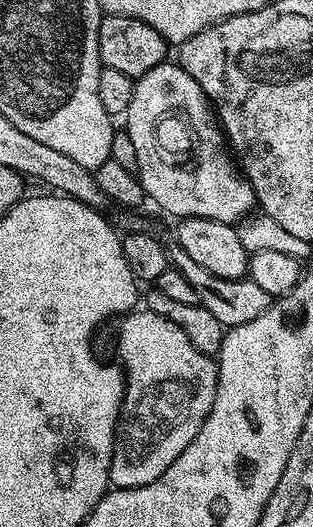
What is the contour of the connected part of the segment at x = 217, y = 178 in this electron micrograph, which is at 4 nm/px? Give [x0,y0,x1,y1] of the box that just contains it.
[125,60,257,224]

